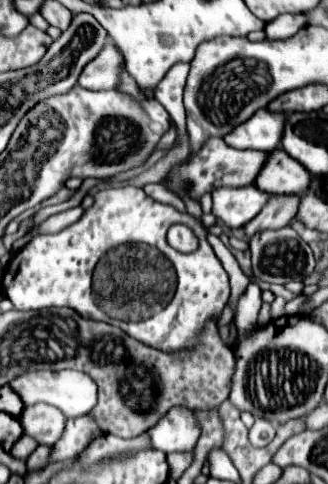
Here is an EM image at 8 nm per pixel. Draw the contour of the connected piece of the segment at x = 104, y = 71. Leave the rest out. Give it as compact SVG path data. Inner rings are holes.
M108 41L104 49L84 67L78 83L90 91L116 89L122 81L122 71L124 71L124 57L118 51L118 47L112 41Z

